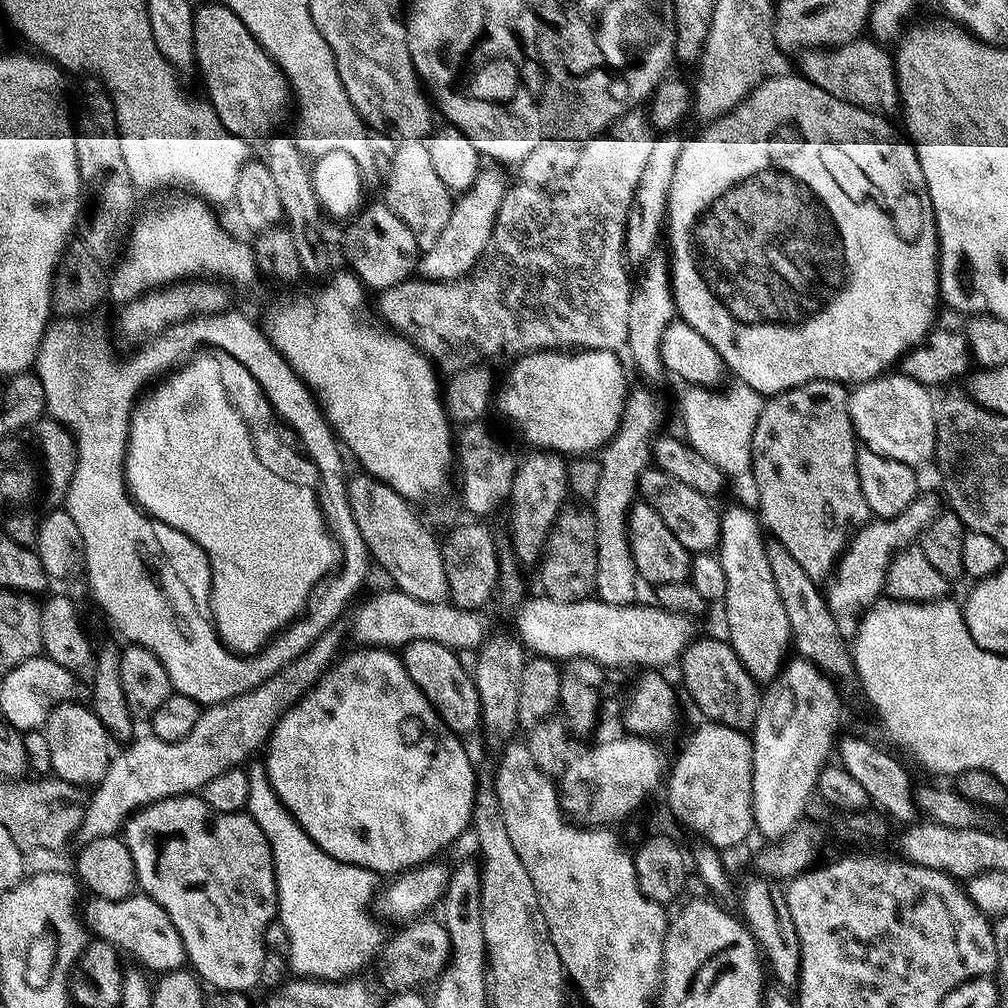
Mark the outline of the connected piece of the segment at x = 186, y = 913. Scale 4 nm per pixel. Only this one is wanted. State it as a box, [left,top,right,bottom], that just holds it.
[122,794,278,993]

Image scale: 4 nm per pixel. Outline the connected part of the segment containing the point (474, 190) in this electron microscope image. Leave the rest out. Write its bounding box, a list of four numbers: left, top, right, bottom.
[418,166,506,280]

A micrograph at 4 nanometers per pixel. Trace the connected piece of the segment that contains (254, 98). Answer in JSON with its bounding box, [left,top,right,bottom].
[192,2,290,142]

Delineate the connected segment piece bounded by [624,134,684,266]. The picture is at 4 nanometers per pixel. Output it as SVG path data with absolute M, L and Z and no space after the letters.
M660 134L656 136L654 147L650 149L646 166L642 169L642 178L638 178L638 186L634 190L634 198L630 206L630 214L626 218L626 238L624 254L632 266L642 266L657 251L656 242L661 241L662 229L668 214L668 195L674 182L674 170L678 166L678 154L682 154L684 140L676 134Z

